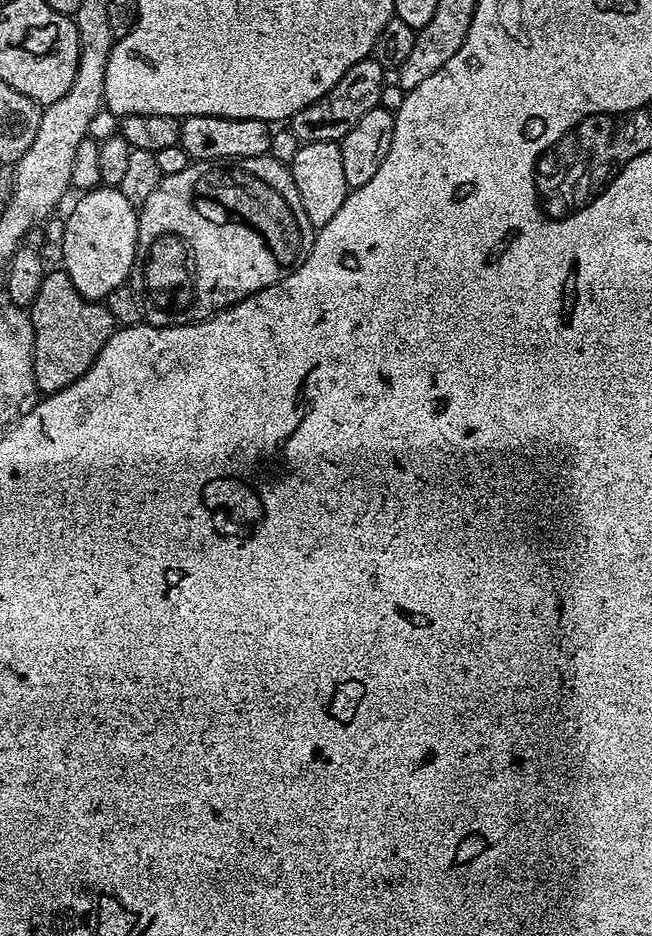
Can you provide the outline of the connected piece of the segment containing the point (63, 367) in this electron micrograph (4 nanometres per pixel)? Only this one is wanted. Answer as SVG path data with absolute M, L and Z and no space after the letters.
M54 270L50 278L46 278L46 286L42 286L42 294L38 294L38 302L30 309L32 333L36 349L34 350L34 374L37 385L44 388L59 388L61 384L73 380L88 365L96 351L106 342L106 338L118 327L116 315L107 299L95 300L84 296L67 271Z

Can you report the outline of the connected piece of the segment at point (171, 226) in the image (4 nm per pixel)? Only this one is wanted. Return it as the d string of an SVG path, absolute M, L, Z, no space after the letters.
M259 156L258 158L246 158L245 160L233 160L227 166L220 162L192 162L186 170L179 174L170 174L163 177L158 186L158 191L140 209L140 241L138 242L138 254L132 267L131 286L142 294L142 306L144 307L144 320L158 328L169 328L175 324L198 324L201 320L209 320L218 312L229 308L231 304L237 304L239 300L245 300L258 290L266 286L274 286L282 278L286 278L306 258L312 249L314 229L310 218L306 218L306 210L302 210L302 198L298 198L298 186L294 186L289 165L273 160L271 156Z

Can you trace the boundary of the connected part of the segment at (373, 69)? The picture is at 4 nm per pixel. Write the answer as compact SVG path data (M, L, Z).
M373 58L354 62L338 82L318 102L310 102L310 106L302 106L298 114L294 114L290 121L290 129L294 138L300 144L310 142L339 142L350 130L354 130L354 122L370 114L370 110L380 107L382 90L384 89L384 67Z

